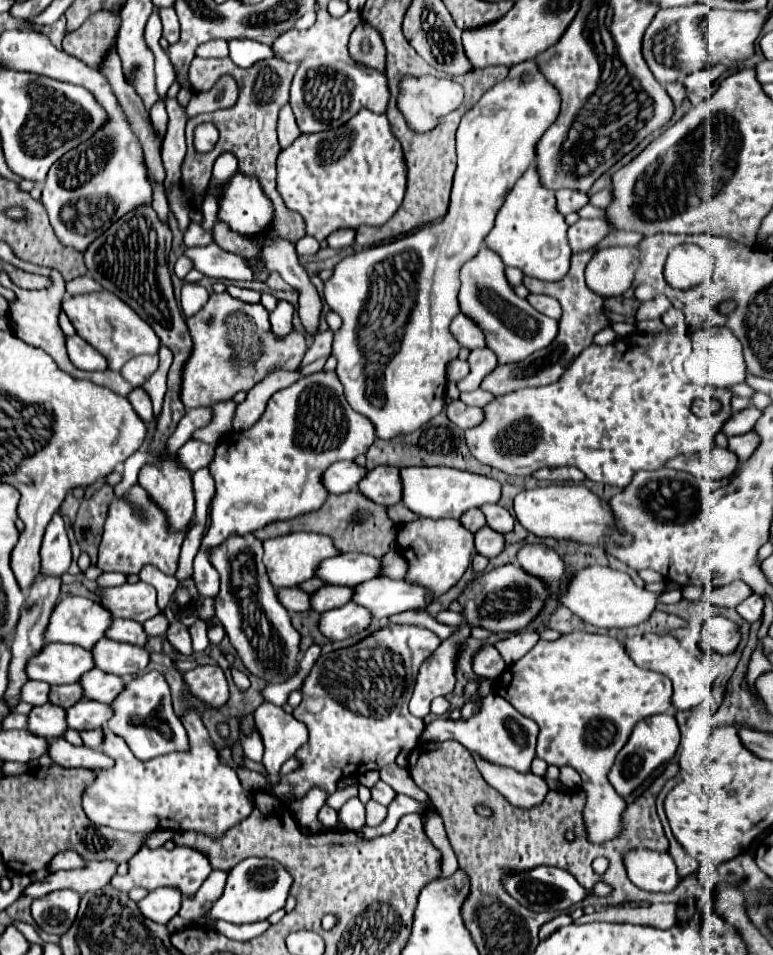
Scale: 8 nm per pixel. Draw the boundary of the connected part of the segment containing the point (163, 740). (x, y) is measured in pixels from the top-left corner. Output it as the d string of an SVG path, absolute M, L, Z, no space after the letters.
M151 671L143 677L129 681L125 693L121 693L121 697L117 697L117 701L113 701L111 705L115 715L113 721L109 721L107 729L123 737L137 759L149 761L153 757L167 755L173 751L189 751L187 731L173 711L169 685L161 673Z

